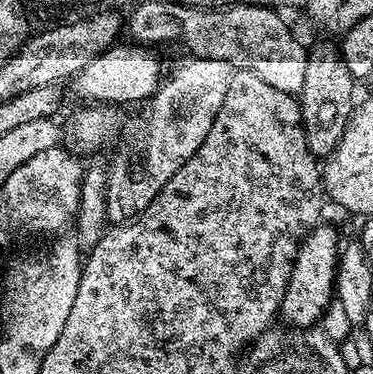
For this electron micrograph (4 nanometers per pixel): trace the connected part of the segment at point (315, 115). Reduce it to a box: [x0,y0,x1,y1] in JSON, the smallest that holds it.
[300,43,356,157]

